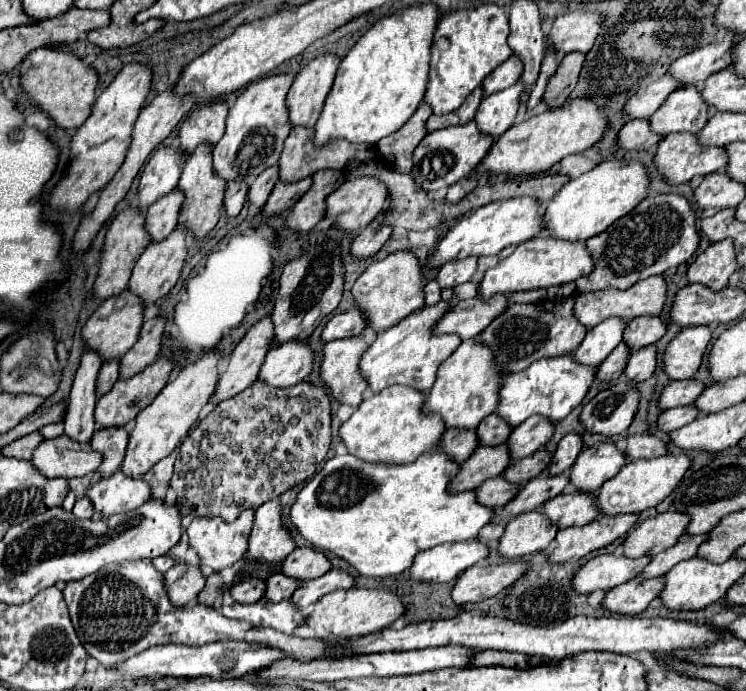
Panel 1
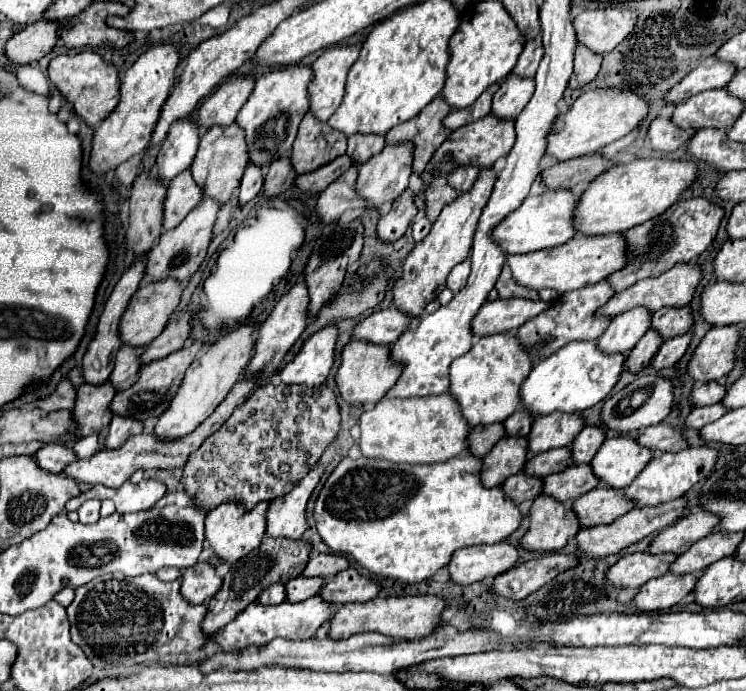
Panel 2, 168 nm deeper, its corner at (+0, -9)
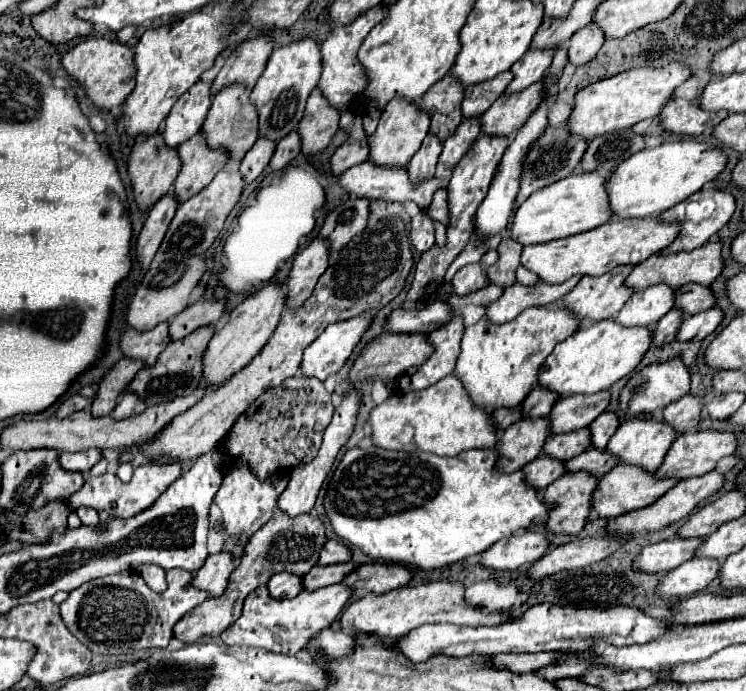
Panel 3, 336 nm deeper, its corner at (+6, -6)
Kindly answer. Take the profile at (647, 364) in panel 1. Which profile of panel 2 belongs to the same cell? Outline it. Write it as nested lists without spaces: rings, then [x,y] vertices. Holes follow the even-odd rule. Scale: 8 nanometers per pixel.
[[[684,333],[684,335],[678,335],[674,339],[666,339],[662,343],[658,355],[652,359],[652,367],[656,371],[666,369],[666,367],[672,367],[676,361],[682,359],[682,355],[686,353],[690,341],[692,341],[692,333]]]

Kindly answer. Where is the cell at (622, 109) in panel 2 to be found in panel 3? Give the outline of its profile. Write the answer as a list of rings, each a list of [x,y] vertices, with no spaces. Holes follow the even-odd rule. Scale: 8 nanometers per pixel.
[[[670,62],[662,68],[632,68],[612,78],[590,84],[576,92],[574,108],[568,116],[566,128],[568,132],[572,132],[572,136],[578,136],[586,142],[608,132],[626,130],[644,118],[654,118],[664,106],[666,98],[674,92],[674,88],[680,86],[688,76],[688,66],[680,62]]]

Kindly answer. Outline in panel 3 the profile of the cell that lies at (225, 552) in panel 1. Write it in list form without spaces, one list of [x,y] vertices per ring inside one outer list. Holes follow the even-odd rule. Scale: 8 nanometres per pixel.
[[[240,466],[236,470],[232,470],[216,498],[214,498],[214,504],[222,510],[222,530],[228,534],[228,536],[252,536],[256,530],[260,530],[264,526],[264,522],[268,522],[276,510],[276,496],[280,496],[280,492],[284,490],[284,480],[288,480],[286,476],[276,476],[276,480],[268,480],[268,482],[260,482],[260,480],[254,480],[252,472],[248,472],[248,466]]]

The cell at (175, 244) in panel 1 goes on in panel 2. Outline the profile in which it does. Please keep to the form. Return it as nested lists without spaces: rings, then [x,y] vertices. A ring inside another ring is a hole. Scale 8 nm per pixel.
[[[204,197],[188,215],[186,219],[176,225],[174,229],[168,229],[160,241],[150,249],[150,257],[146,261],[146,275],[152,279],[166,279],[176,277],[180,281],[186,281],[204,261],[208,245],[212,241],[212,231],[216,223],[216,213],[220,209],[220,203],[216,199]]]

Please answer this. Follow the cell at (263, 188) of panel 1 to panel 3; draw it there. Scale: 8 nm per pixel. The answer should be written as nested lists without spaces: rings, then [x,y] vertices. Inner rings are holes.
[[[290,132],[284,140],[276,144],[276,150],[270,158],[270,170],[278,172],[284,170],[300,152],[300,136],[296,132]]]

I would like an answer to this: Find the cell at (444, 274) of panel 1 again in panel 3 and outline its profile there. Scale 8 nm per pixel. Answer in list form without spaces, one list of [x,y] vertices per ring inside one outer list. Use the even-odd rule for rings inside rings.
[[[466,264],[452,278],[452,288],[458,296],[476,292],[478,288],[482,288],[486,284],[488,284],[488,276],[480,264]]]

